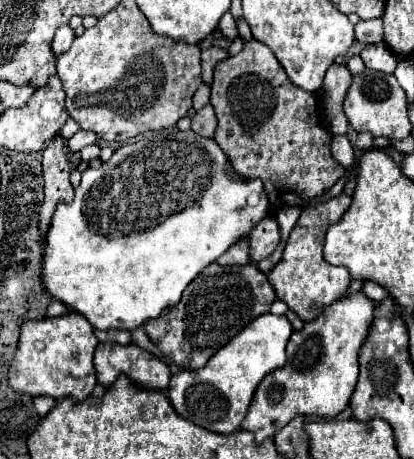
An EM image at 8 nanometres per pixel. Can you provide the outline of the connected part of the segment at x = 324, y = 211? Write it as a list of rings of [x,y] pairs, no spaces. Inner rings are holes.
[[[337,195],[319,207],[303,209],[297,225],[293,227],[287,239],[287,245],[283,249],[283,259],[267,275],[271,285],[275,287],[277,299],[287,303],[287,307],[295,311],[303,321],[315,319],[323,307],[341,299],[347,293],[347,285],[351,283],[351,275],[345,267],[333,267],[323,259],[323,235],[329,223],[341,219],[349,203],[351,203],[349,195]]]

